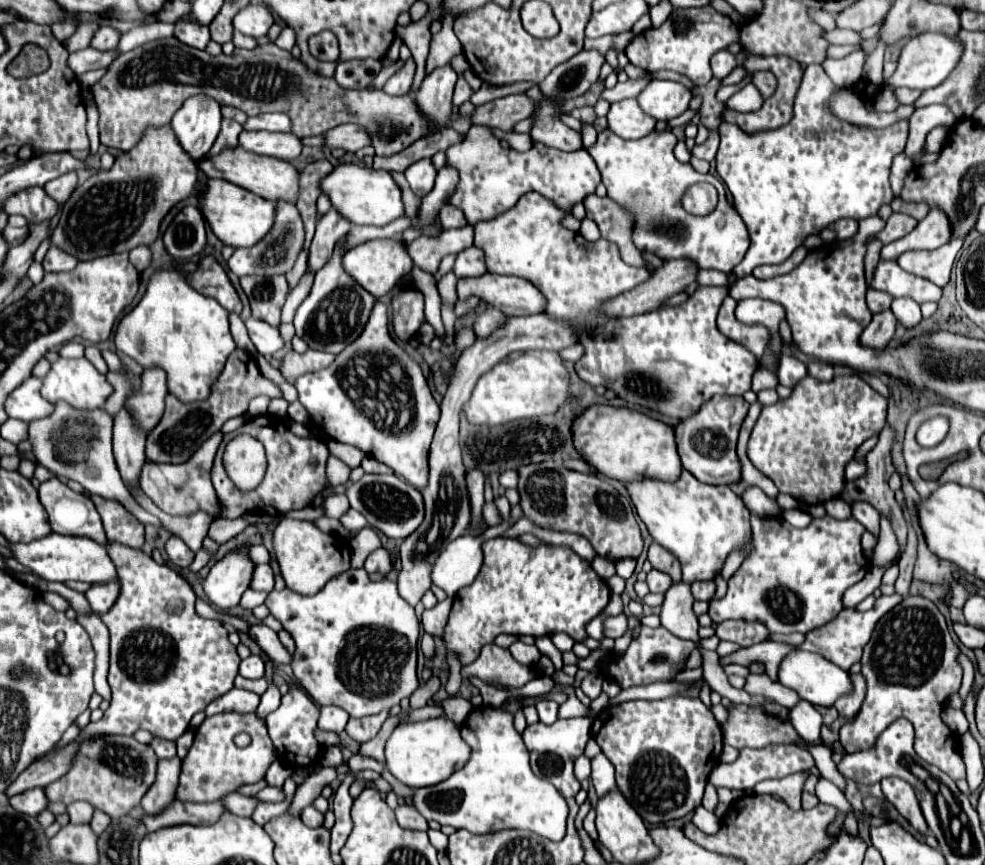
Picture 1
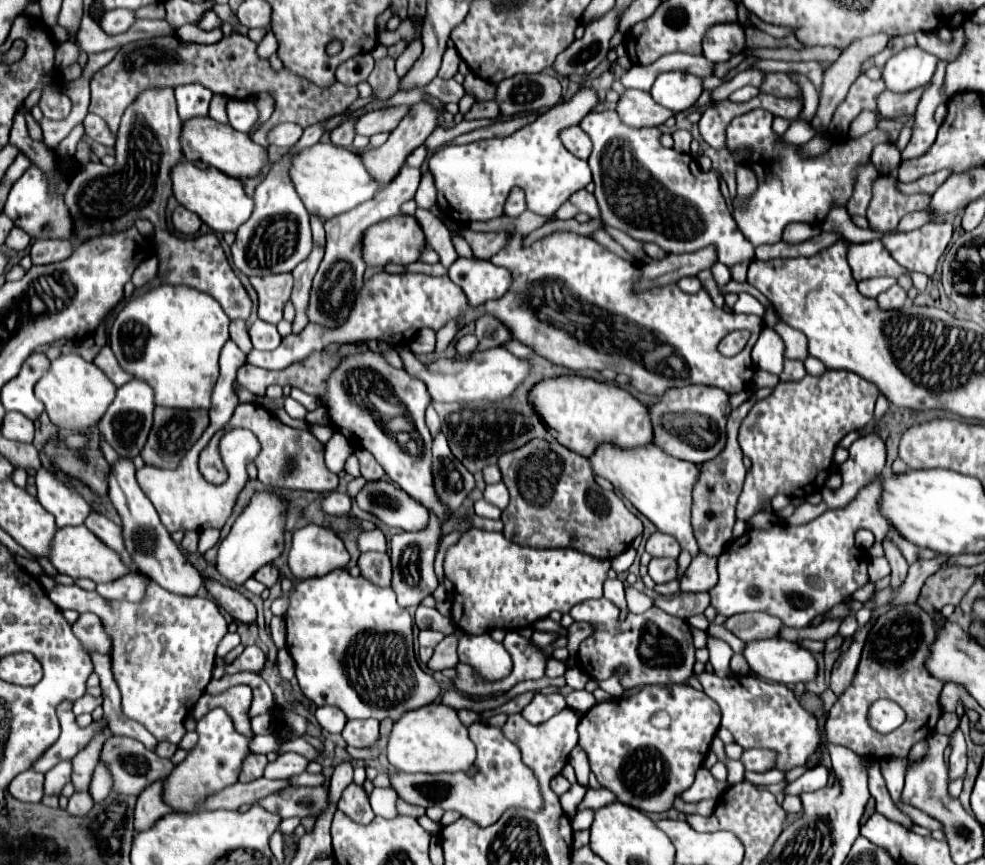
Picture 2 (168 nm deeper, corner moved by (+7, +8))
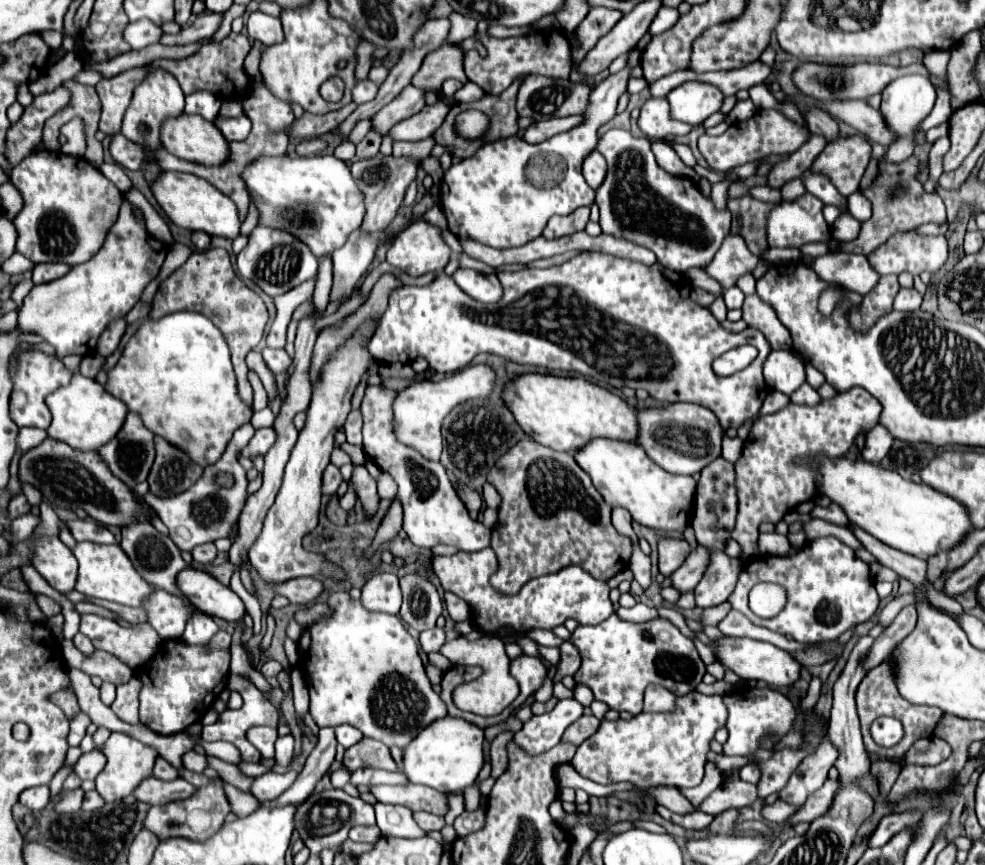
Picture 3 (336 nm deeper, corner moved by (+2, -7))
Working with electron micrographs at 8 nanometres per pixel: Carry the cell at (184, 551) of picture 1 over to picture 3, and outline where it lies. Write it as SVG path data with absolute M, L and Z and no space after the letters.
M202 544L202 546L196 546L192 550L192 556L196 562L202 562L202 564L210 564L214 558L216 558L218 550L214 544Z

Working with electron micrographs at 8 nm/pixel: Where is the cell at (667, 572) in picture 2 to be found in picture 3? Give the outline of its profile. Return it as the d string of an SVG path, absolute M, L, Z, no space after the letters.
M698 544L696 552L690 552L684 564L670 576L672 586L680 592L694 590L696 584L700 582L700 576L704 576L704 568L708 568L708 560L710 560L710 552Z

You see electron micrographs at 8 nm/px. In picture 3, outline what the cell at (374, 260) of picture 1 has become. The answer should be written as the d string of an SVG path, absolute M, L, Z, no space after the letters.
M414 220L390 244L386 260L412 276L442 272L452 250L442 238L442 230L426 220Z

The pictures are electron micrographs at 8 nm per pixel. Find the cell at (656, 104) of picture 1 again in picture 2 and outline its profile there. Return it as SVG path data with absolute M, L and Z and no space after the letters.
M679 71L661 73L655 79L649 93L651 93L655 103L659 103L659 105L663 105L675 113L687 111L693 107L693 103L703 93L701 77L679 73Z

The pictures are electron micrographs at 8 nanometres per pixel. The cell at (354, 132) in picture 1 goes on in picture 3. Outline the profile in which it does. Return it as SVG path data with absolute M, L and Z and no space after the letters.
M440 98L436 104L426 106L422 112L396 124L390 130L390 136L394 140L412 140L412 142L424 140L424 138L432 136L434 130L438 130L442 126L448 112L450 112L450 104L446 104L444 98Z

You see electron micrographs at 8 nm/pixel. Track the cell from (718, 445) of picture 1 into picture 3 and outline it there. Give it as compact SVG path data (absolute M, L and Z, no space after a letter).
M676 402L660 408L640 408L638 410L638 438L636 444L642 446L650 460L672 474L696 474L720 456L722 450L722 426L712 410L696 404Z

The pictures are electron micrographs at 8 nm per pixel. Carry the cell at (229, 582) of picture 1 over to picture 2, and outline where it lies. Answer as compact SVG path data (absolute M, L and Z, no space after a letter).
M255 493L249 507L237 517L229 535L219 543L215 569L217 575L233 587L243 585L261 565L271 563L283 551L283 501L269 493Z

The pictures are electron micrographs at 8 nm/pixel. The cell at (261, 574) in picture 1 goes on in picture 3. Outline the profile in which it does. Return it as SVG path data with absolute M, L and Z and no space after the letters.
M294 578L282 584L276 584L276 592L280 596L286 596L292 604L308 604L312 600L316 600L322 594L324 586L320 580L316 578Z

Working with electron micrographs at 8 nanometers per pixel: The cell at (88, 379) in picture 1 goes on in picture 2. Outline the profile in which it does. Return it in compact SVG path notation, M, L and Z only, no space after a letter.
M69 353L69 355L59 355L57 359L51 361L49 371L35 385L35 395L37 395L37 399L41 399L45 403L49 419L57 427L61 427L61 429L89 429L89 427L95 427L99 423L99 419L103 417L107 407L115 399L115 389L117 387L113 385L113 381L97 365L93 365L91 361L85 361L77 353Z

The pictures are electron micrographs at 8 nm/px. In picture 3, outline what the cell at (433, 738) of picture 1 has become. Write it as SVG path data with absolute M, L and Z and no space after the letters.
M444 716L424 728L404 750L404 772L412 784L424 784L438 792L454 792L472 786L484 764L484 730L464 718Z

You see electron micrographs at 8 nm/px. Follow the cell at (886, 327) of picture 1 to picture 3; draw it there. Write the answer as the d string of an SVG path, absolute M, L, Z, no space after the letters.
M900 288L896 300L894 300L894 310L900 312L912 312L918 310L922 304L922 296L918 294L916 288Z

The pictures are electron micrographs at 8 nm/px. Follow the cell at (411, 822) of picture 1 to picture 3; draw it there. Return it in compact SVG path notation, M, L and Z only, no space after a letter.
M414 812L414 820L424 832L440 830L446 824L442 816L436 816L436 814L430 814L430 812Z

